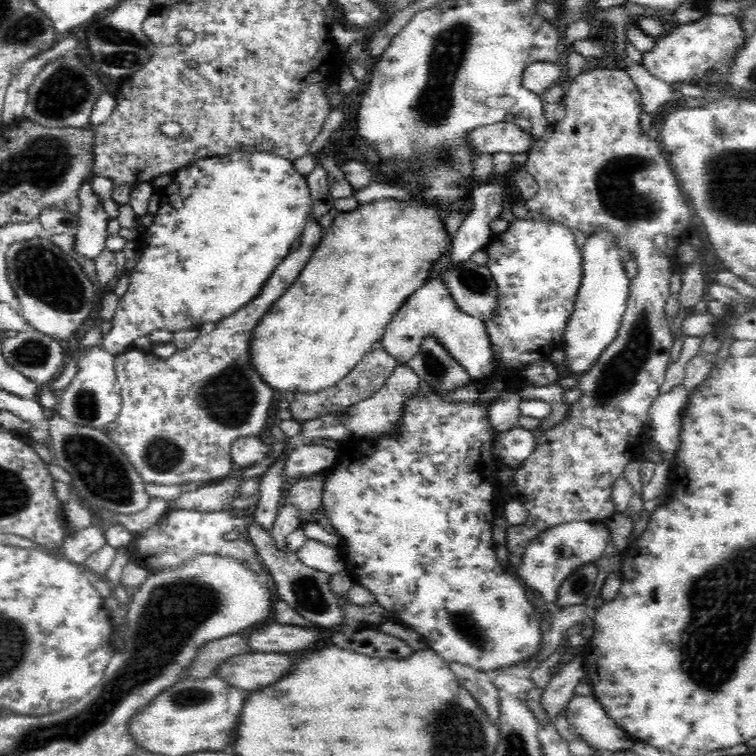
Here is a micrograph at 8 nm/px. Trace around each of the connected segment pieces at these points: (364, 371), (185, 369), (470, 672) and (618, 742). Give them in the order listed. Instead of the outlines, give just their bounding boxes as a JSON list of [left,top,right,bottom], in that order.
[[289,347,396,425],[104,218,322,486],[449,662,503,726],[565,694,636,750]]

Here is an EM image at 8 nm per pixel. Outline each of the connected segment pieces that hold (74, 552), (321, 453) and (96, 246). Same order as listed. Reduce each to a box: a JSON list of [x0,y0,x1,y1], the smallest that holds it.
[[63,524,106,566],[284,446,337,479],[74,181,109,261]]

